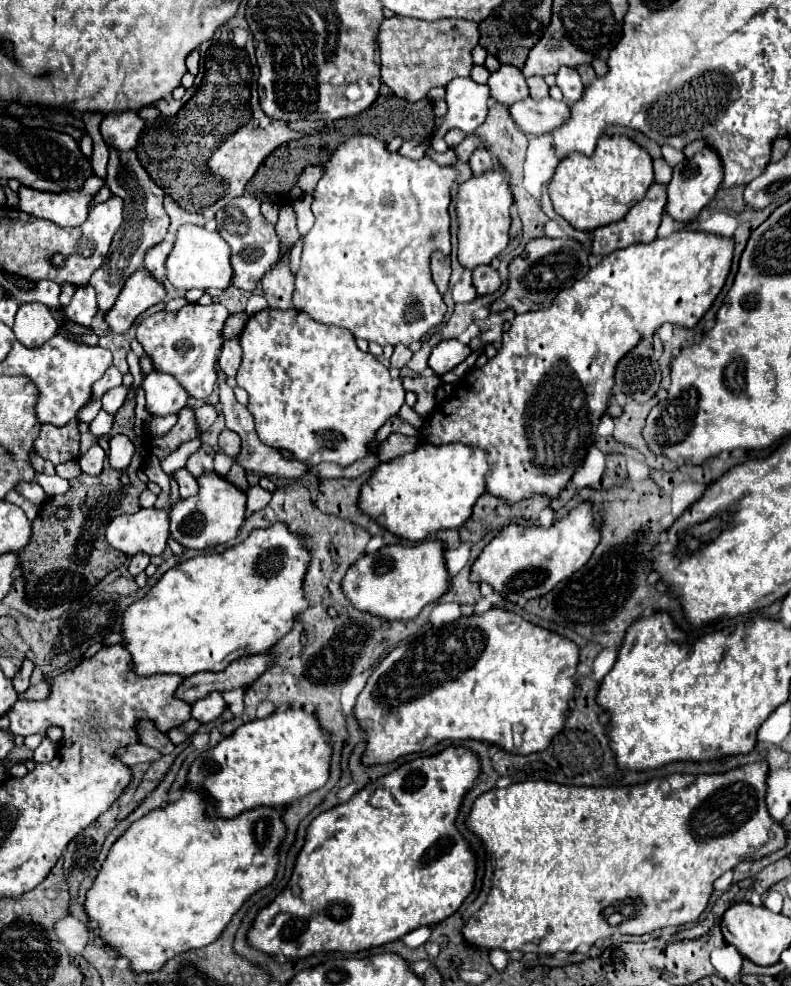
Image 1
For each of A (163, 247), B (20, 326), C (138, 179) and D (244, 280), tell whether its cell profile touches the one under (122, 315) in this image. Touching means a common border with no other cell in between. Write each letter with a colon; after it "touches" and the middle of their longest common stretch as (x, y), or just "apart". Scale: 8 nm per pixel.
A: touches (151, 275)
B: apart
C: touches (119, 292)
D: apart

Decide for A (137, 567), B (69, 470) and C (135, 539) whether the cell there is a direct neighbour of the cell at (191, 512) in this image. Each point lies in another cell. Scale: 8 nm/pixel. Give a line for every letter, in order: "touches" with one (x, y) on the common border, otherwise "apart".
A: apart
B: apart
C: touches (169, 523)

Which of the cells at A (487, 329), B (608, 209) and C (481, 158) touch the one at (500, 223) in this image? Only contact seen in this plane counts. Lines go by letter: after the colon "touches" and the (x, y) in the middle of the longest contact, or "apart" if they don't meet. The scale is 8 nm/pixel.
A: apart
B: apart
C: touches (485, 171)

